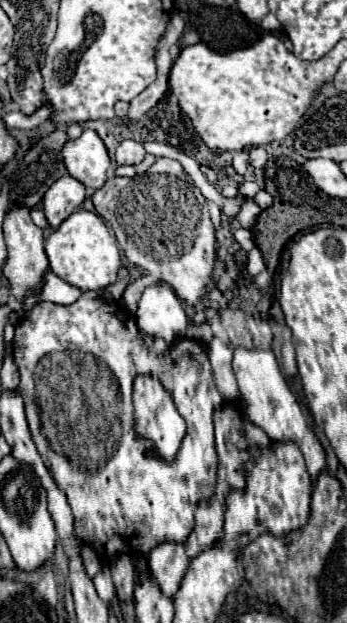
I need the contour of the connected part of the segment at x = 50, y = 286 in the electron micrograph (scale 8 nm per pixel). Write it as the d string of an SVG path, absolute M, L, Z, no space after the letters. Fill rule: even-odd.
M45 272L43 274L43 286L41 290L37 292L29 292L25 298L23 298L23 304L21 308L17 310L19 316L27 314L35 304L39 302L55 302L55 304L73 304L77 298L81 296L81 290L79 288L73 288L71 284L63 282L61 278L57 278L53 272Z

